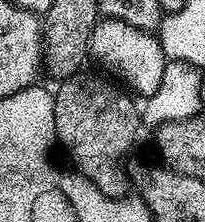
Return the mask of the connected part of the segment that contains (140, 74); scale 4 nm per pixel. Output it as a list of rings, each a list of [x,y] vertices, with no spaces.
[[[105,17],[97,22],[91,33],[89,54],[94,60],[97,58],[110,71],[108,72],[110,76],[118,75],[113,77],[118,80],[125,79],[124,86],[132,89],[138,96],[147,97],[155,93],[155,89],[159,89],[159,81],[163,81],[163,69],[167,60],[156,34],[119,19]]]

